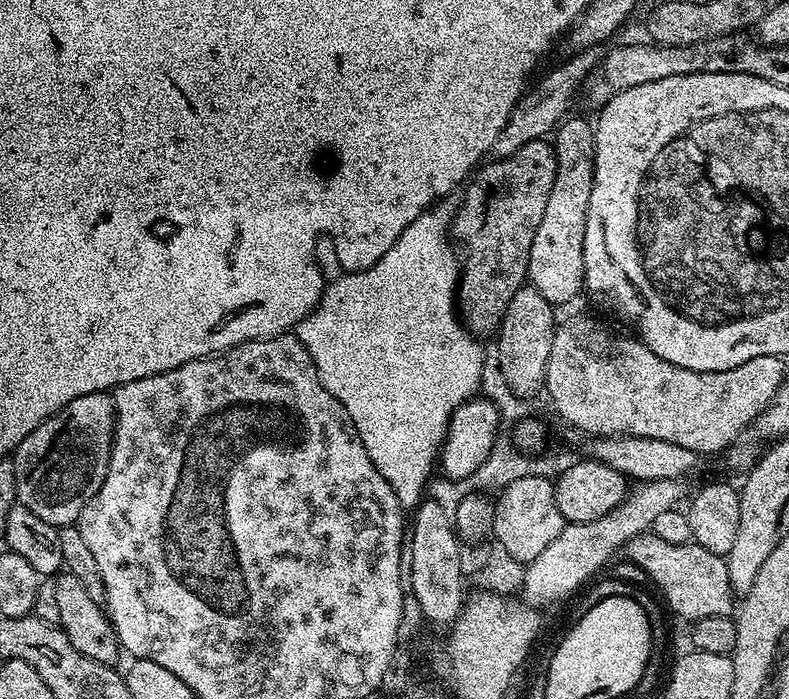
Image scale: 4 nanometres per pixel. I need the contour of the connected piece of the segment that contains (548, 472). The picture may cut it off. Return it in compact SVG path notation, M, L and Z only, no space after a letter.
M504 428L497 433L494 446L491 448L490 454L486 460L482 462L481 466L474 470L473 475L468 475L464 479L449 480L447 478L440 478L440 481L436 481L431 485L430 494L431 497L443 504L457 504L465 499L465 497L479 493L488 492L490 488L503 488L509 485L510 482L518 481L519 478L524 477L538 477L546 476L549 478L555 478L560 476L571 466L574 466L577 462L577 453L564 451L551 452L551 450L545 451L543 454L528 455L523 453L516 447L515 435L511 429Z

